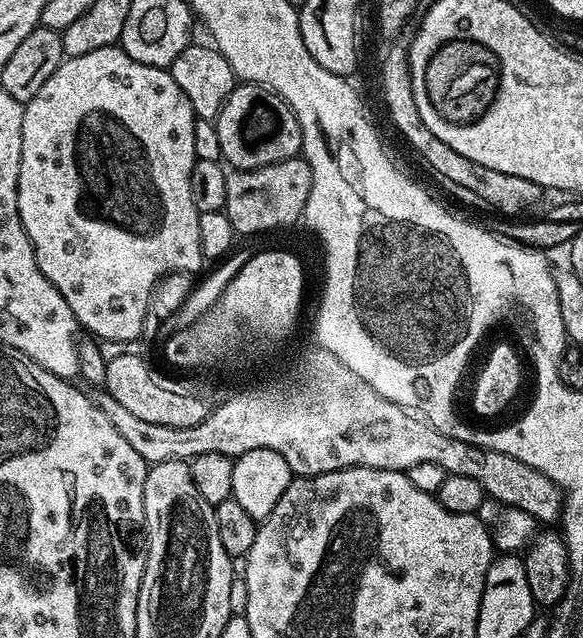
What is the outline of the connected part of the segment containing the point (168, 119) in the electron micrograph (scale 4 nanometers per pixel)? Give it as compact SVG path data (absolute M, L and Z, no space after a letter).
M120 46L91 50L91 54L79 54L62 60L61 65L43 82L39 94L31 98L25 105L23 114L23 154L19 162L17 175L17 209L23 222L23 230L27 230L27 238L31 238L31 246L35 250L35 258L39 262L39 270L63 294L67 306L71 306L71 314L78 325L85 328L90 337L98 341L110 340L117 346L125 346L128 340L142 335L143 318L147 312L148 299L152 288L161 277L170 272L200 273L203 257L199 246L199 218L201 213L191 198L191 170L197 161L195 154L195 122L197 117L191 110L191 102L187 102L187 94L179 90L175 78L168 68L147 66L143 62L135 62L131 54L127 54Z

